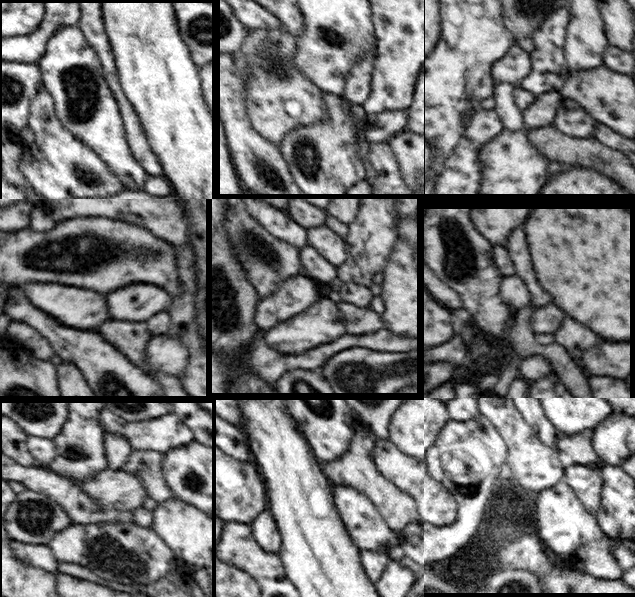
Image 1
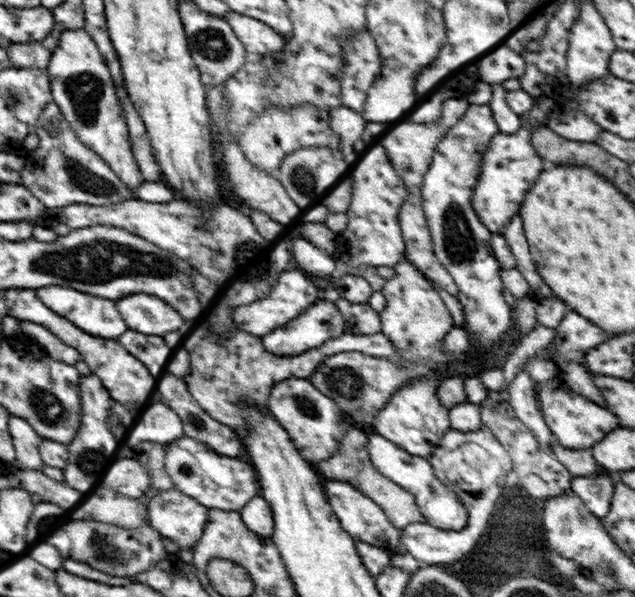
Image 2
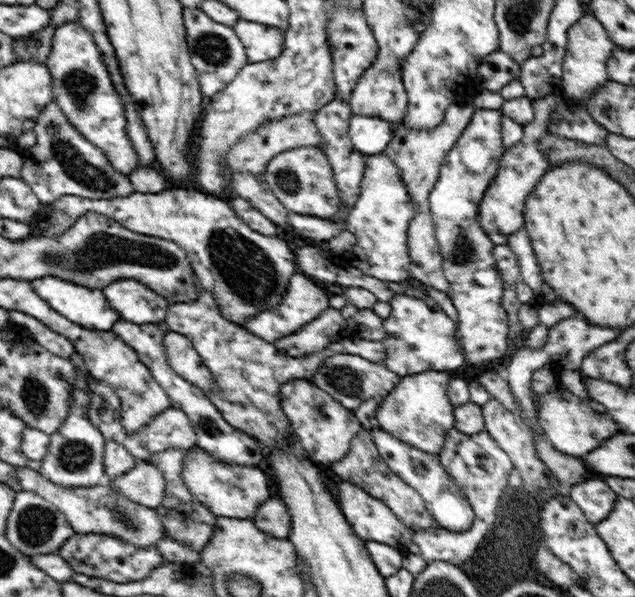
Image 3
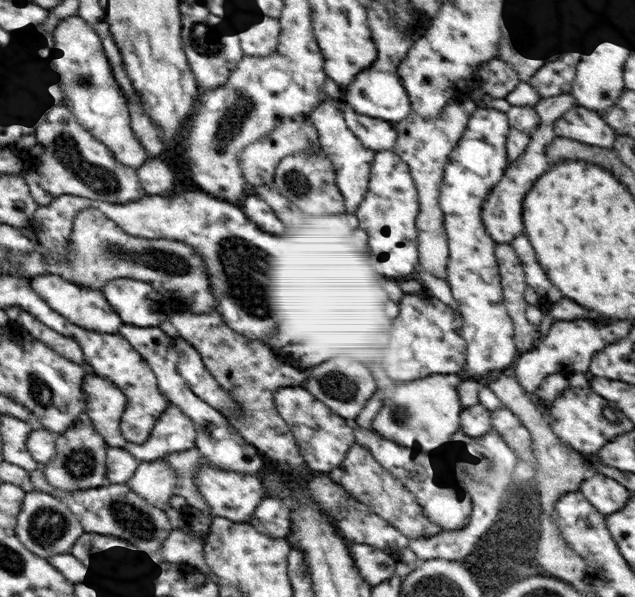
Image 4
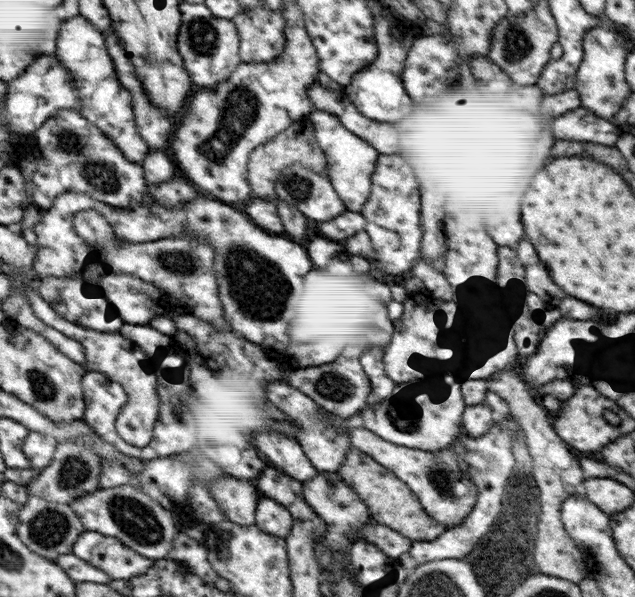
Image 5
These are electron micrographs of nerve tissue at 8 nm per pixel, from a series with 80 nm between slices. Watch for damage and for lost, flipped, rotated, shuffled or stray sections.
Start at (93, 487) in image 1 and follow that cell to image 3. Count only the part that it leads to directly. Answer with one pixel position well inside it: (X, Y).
(143, 483)

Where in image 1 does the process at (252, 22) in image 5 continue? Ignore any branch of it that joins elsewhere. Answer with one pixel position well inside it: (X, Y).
(251, 14)

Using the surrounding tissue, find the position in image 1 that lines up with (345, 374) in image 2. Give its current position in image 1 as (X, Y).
(348, 369)

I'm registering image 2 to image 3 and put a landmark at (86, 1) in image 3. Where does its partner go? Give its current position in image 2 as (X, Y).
(90, 2)

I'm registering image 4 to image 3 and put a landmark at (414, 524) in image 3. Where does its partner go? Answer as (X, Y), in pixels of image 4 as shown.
(407, 527)

